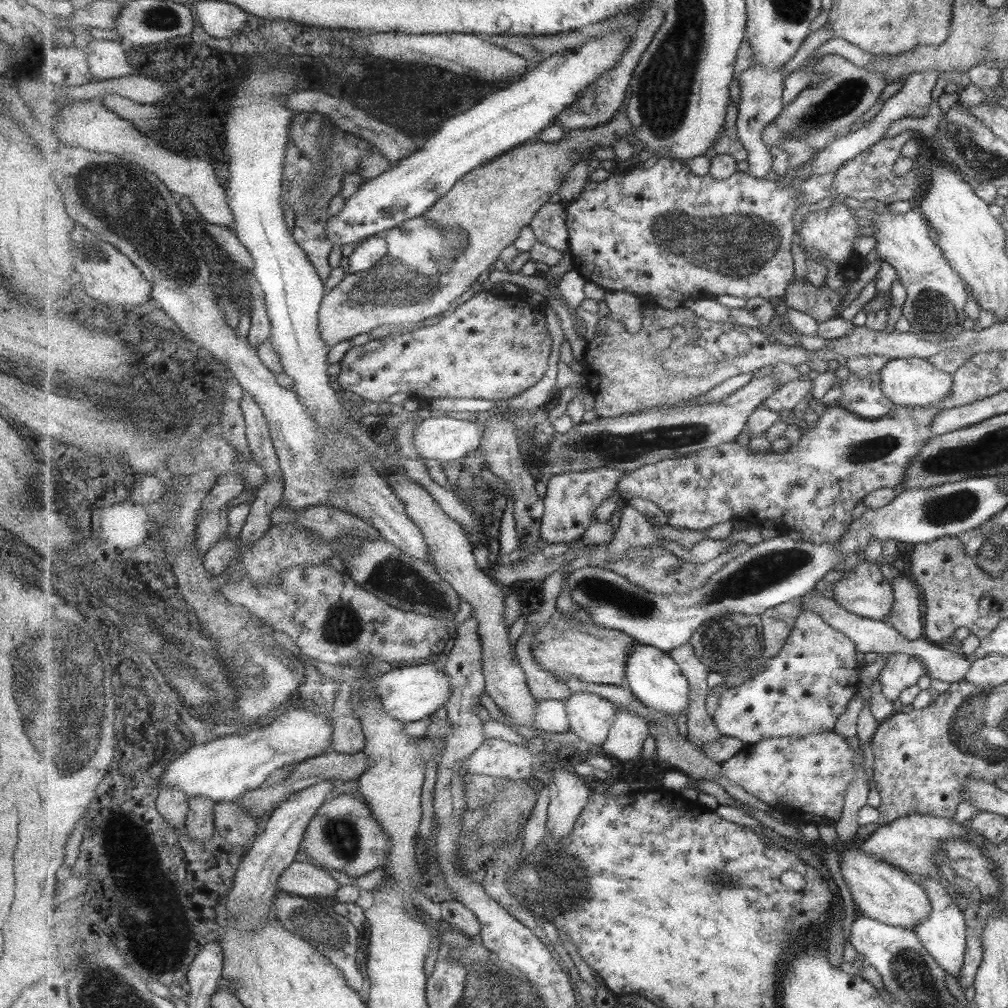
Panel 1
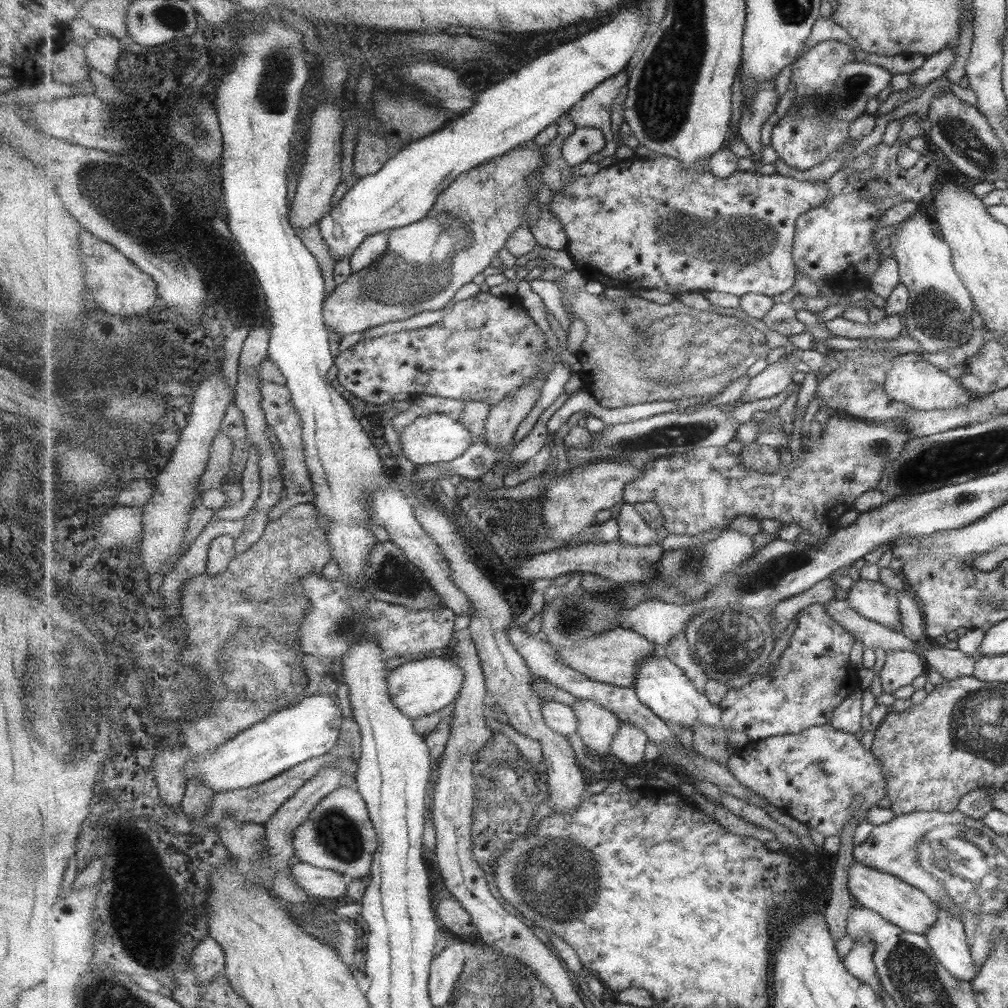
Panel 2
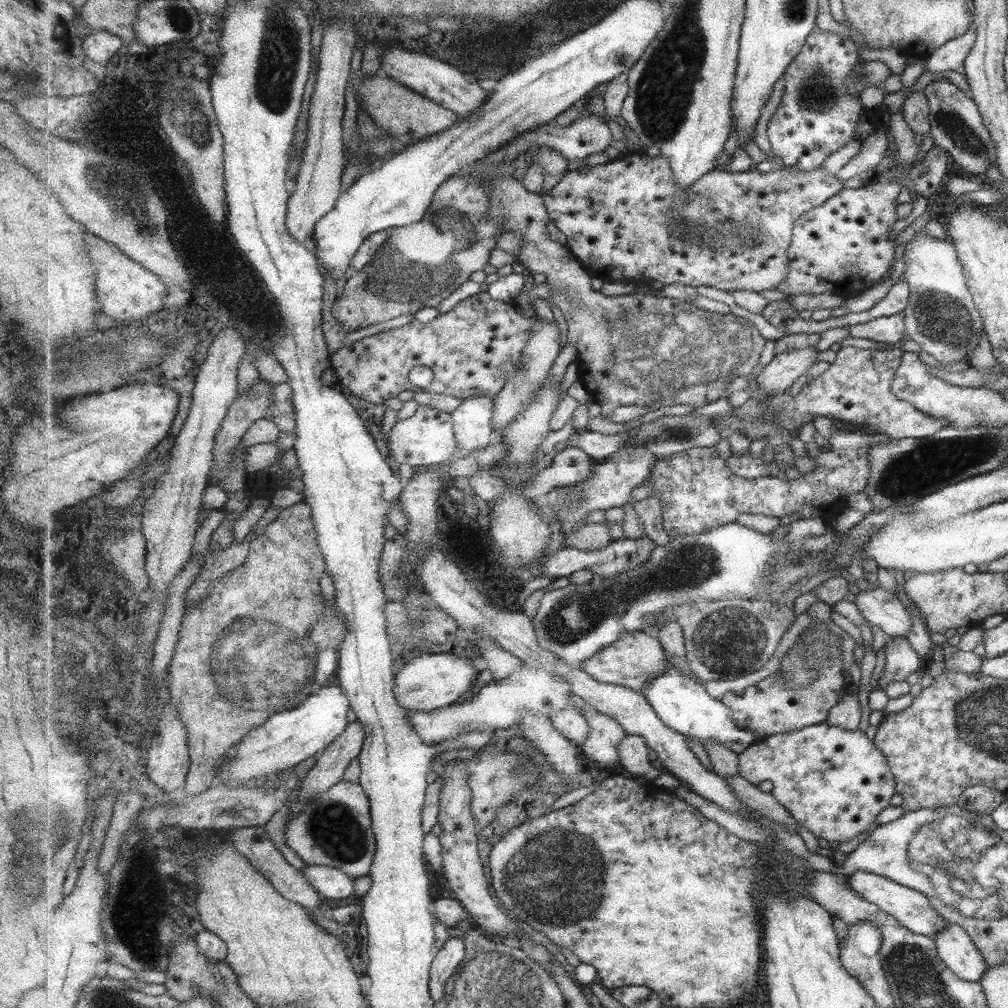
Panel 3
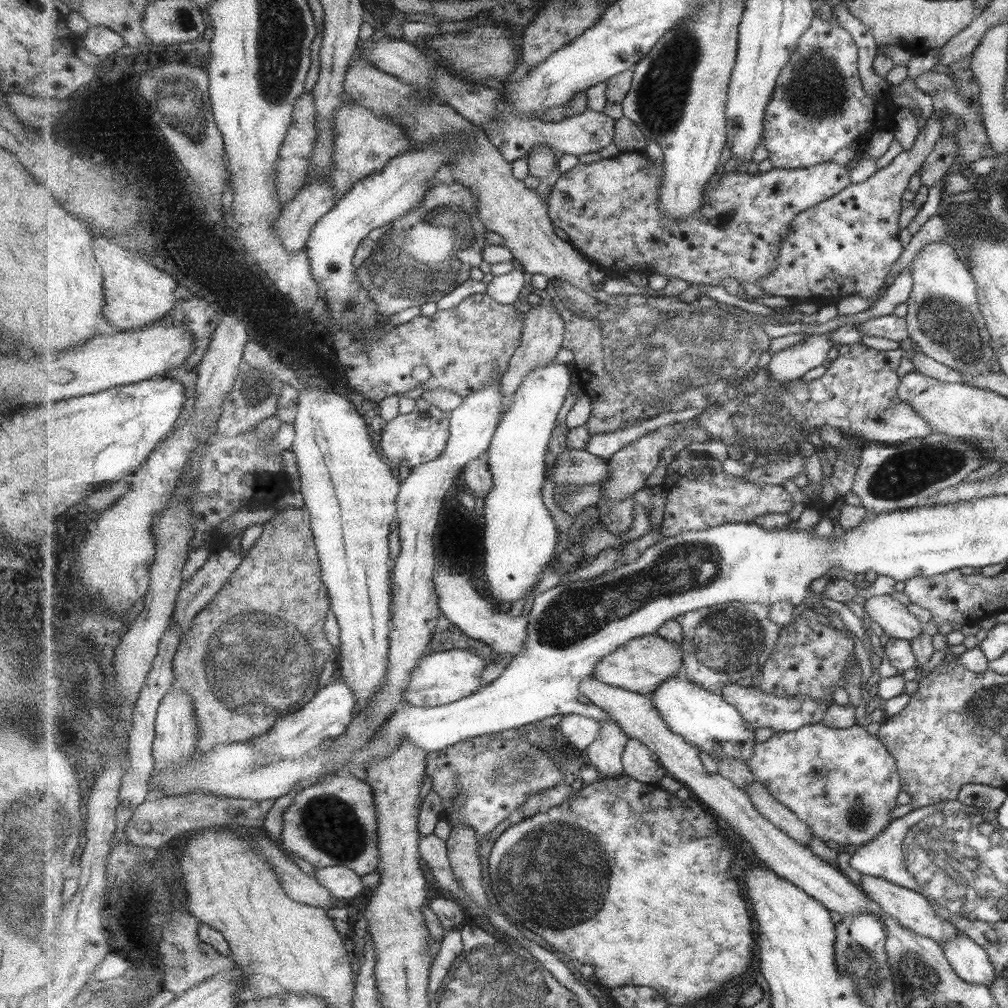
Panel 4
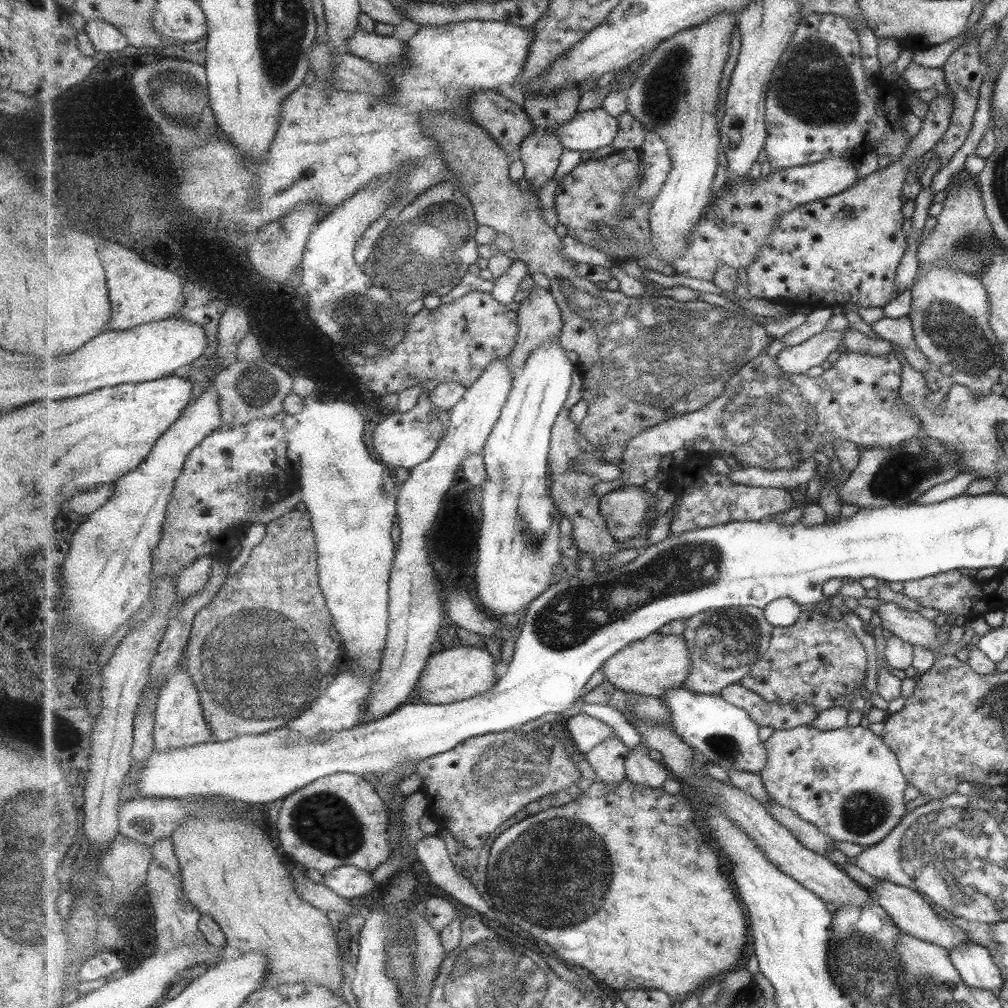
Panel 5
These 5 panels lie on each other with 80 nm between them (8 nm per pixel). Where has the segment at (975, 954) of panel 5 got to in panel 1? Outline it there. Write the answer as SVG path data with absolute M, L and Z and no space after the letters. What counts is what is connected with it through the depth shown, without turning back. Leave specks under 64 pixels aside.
M927 879L920 885L926 891L930 901L930 913L927 913L924 921L921 921L911 929L917 934L918 941L926 947L931 958L934 958L934 961L945 972L956 977L961 974L961 968L964 964L963 956L966 950L966 910L957 908L954 897L949 898L947 891L936 880Z

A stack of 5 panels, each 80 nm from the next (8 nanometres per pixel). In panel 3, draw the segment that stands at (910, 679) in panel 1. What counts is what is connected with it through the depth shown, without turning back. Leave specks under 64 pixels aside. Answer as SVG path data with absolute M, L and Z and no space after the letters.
M904 637L891 638L885 642L884 659L883 675L877 681L880 689L885 689L891 683L905 681L913 672L920 673L921 658Z

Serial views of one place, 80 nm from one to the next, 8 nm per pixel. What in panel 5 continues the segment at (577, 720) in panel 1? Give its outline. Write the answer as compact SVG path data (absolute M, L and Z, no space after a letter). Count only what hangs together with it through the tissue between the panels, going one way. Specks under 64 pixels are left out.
M615 735L595 746L585 756L598 774L598 780L617 786L627 778L626 758L631 751L621 742L621 738Z

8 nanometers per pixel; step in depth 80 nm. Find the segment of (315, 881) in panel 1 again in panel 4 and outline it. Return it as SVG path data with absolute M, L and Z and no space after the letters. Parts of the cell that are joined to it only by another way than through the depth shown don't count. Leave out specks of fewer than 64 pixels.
M326 866L316 869L314 877L321 886L329 890L335 899L363 900L362 890L365 888L361 883L361 876L348 866Z

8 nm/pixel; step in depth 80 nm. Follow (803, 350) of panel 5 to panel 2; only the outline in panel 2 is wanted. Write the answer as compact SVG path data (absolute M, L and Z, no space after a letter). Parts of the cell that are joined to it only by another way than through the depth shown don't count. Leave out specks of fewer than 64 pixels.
M777 361L769 365L761 374L749 380L743 394L735 401L736 404L755 402L781 394L793 383L795 372L797 370L788 362Z

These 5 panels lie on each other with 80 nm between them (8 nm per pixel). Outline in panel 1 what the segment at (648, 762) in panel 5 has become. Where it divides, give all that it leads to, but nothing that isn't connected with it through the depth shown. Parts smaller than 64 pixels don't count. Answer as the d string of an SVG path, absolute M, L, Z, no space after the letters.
M616 707L616 719L601 749L621 760L635 760L651 735L650 724L627 707Z

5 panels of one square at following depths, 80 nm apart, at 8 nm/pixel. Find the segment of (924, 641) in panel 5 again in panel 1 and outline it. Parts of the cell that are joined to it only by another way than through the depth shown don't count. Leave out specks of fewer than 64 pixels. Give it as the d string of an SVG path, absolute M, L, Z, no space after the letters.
M859 559L857 566L834 585L833 598L853 615L885 622L894 604L894 590L875 563Z

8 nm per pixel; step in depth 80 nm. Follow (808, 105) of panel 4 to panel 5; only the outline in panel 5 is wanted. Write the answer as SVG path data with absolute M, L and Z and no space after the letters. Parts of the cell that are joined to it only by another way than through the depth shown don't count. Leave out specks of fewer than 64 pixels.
M808 13L804 23L797 29L791 46L781 58L779 67L775 69L769 93L767 93L766 152L771 172L805 166L821 162L827 158L841 157L847 150L857 148L867 143L875 154L887 154L888 160L895 162L899 155L910 145L903 135L901 114L905 110L896 108L898 100L890 97L891 113L887 110L885 99L881 98L881 90L869 86L867 78L861 70L859 60L859 44L849 28L847 19L843 15Z

